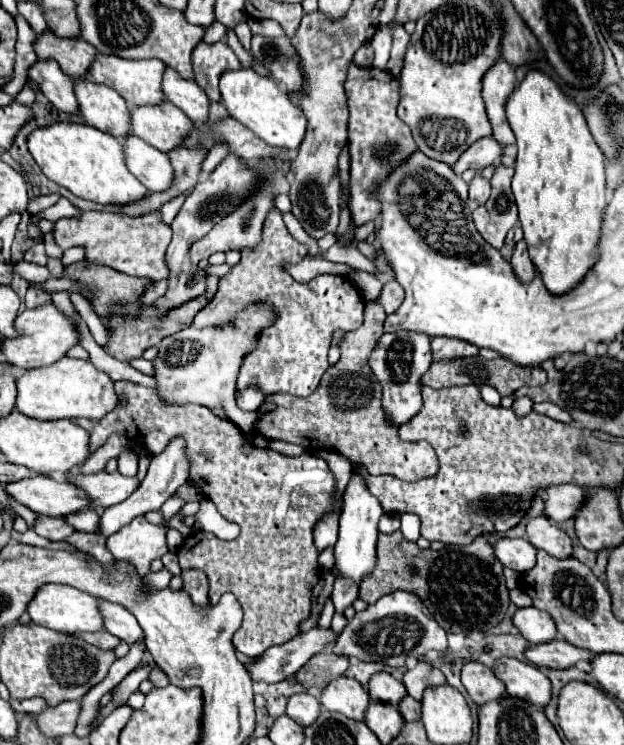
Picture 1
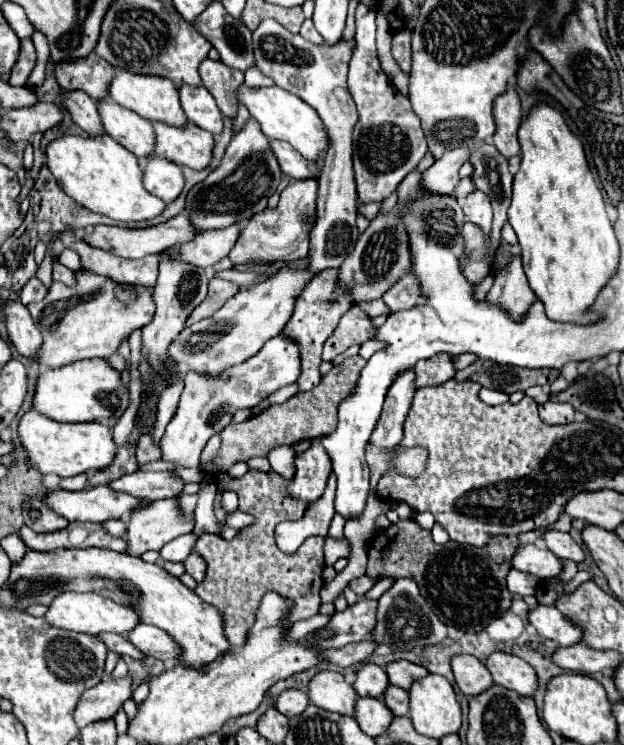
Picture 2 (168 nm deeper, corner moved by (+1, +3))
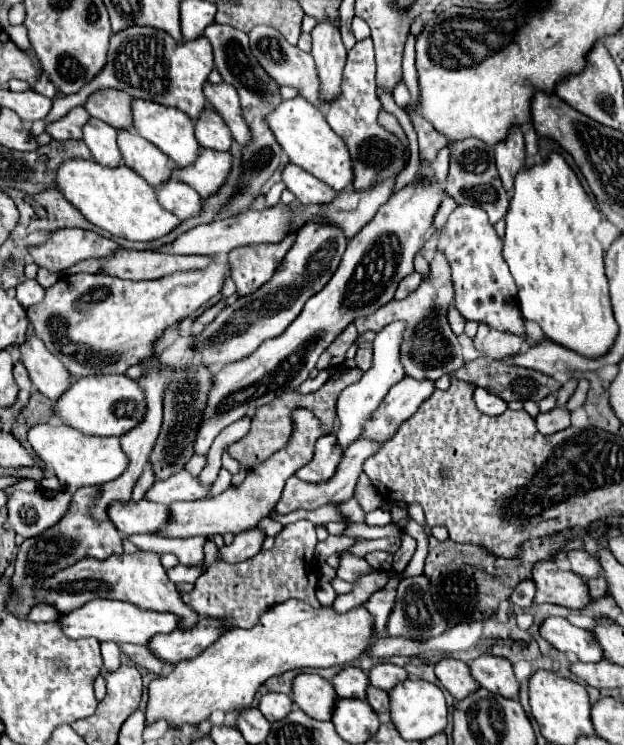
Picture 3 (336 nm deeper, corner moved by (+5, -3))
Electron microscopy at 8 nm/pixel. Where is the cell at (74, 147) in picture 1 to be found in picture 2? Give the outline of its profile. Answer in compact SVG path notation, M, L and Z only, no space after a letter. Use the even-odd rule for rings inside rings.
M64 135L52 141L46 149L46 165L56 177L66 195L94 213L102 213L114 221L136 223L158 217L166 203L150 195L142 185L142 169L134 153L124 149L112 137L82 137Z

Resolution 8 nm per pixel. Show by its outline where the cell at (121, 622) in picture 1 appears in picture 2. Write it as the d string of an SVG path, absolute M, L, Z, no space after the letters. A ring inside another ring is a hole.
M138 625L134 631L128 633L128 639L150 657L156 657L163 661L165 669L171 669L176 664L178 657L182 655L176 641L162 629L154 625Z

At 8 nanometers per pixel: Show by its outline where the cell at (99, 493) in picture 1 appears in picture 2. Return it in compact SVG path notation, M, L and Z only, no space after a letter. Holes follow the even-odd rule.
M136 471L130 475L124 475L116 481L110 483L114 491L126 491L134 497L142 497L148 501L156 499L168 499L168 497L178 497L184 489L182 477L170 471L154 473L154 471Z

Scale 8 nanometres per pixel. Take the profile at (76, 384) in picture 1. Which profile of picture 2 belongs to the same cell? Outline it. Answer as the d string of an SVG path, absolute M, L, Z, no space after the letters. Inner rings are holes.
M106 359L76 361L58 369L42 371L38 377L34 409L54 421L94 423L94 421L104 421L110 417L122 417L122 413L128 407L130 407L128 385L122 381L122 375L114 367L110 367Z

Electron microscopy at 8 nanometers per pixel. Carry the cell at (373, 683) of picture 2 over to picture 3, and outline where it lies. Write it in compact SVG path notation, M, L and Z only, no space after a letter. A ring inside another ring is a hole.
M348 665L332 679L332 685L334 685L338 697L364 699L366 687L370 685L370 679L368 679L368 673L364 673L360 667Z

